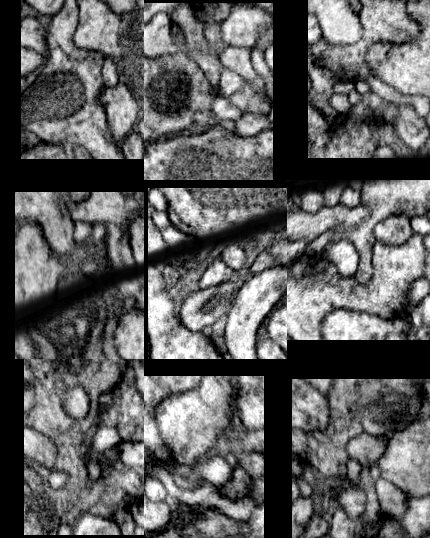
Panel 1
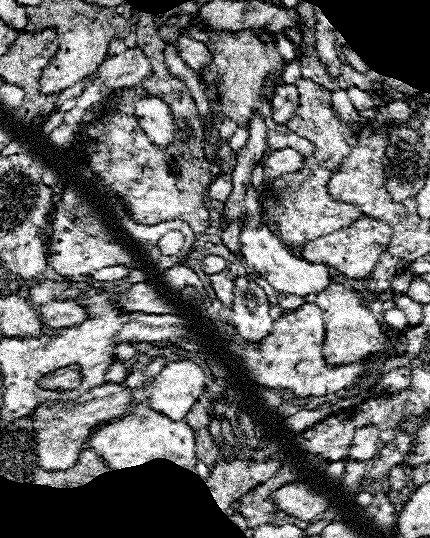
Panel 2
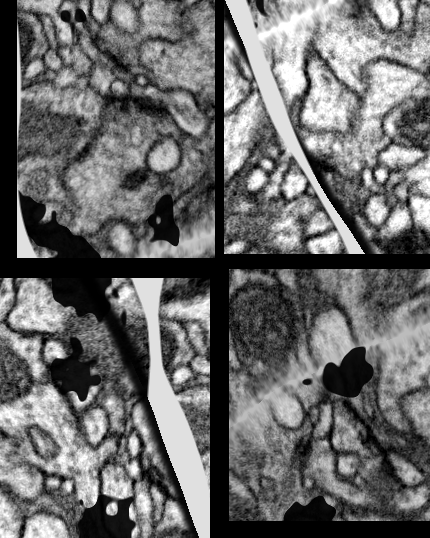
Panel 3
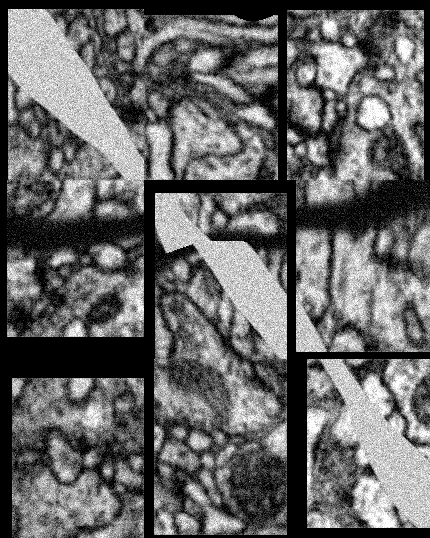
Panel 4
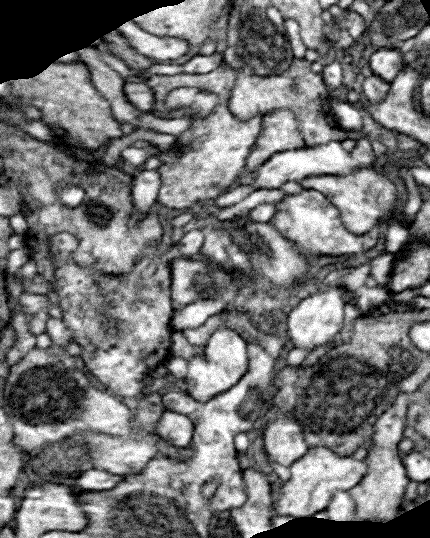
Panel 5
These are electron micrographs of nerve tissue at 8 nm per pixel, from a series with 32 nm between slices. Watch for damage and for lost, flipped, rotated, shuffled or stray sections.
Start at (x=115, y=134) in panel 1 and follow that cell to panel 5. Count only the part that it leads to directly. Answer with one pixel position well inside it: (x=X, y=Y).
(x=119, y=456)

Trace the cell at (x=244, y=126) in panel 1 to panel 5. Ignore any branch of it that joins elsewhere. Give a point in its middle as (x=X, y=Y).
(x=59, y=334)

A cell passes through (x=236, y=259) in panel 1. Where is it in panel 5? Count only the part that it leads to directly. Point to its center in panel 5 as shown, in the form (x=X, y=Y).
(x=191, y=244)

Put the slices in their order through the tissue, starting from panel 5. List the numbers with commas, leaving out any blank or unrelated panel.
5, 4, 3, 2, 1

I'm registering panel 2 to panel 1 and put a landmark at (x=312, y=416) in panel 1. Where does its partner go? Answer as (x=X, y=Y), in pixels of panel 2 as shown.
(x=378, y=237)

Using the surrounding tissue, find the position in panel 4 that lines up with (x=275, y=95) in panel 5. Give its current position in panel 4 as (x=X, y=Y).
(x=81, y=188)

